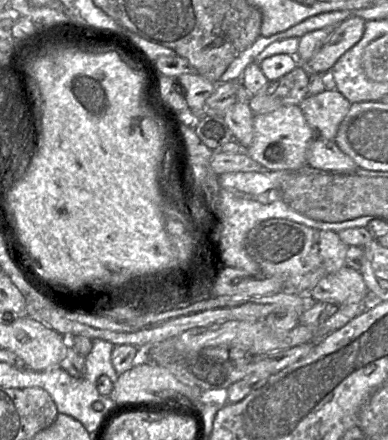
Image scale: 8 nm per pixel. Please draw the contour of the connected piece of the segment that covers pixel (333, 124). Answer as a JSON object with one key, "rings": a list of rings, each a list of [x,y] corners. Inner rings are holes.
{"rings":[[[326,88],[319,94],[308,95],[299,106],[312,130],[313,139],[334,140],[350,105],[335,88]]]}

